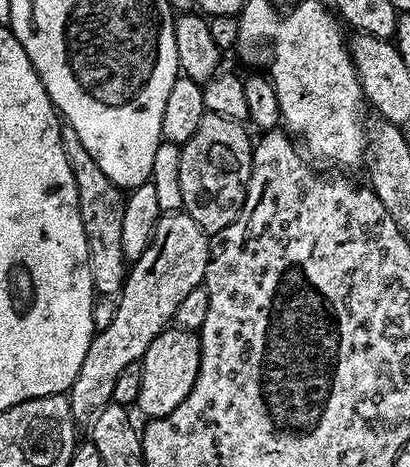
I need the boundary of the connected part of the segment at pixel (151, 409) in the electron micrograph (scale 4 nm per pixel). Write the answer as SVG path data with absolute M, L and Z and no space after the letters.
M177 326L164 328L157 338L153 338L153 342L149 342L149 350L145 350L141 361L141 394L137 401L137 408L144 412L144 417L156 420L168 416L177 410L177 406L181 406L181 402L185 402L199 373L200 355L198 335Z

